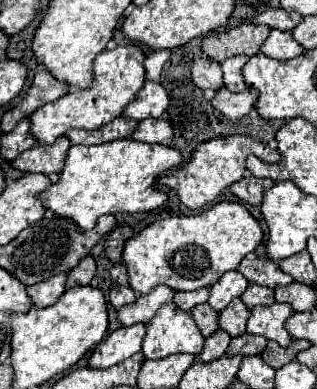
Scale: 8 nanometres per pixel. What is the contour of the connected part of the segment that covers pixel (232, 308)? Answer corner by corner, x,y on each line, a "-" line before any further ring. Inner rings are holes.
234,299
224,311
220,311
220,329
224,329
230,337
238,337
246,331
248,317
250,309
242,303
242,299

